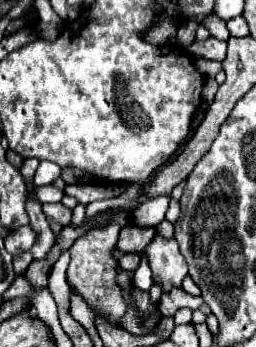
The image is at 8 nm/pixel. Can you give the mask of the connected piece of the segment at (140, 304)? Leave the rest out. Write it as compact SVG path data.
M108 225L108 229L92 229L88 233L84 233L84 237L76 239L74 245L72 245L72 261L70 261L70 267L66 271L66 281L68 285L80 295L84 297L84 301L88 303L90 311L96 315L96 317L102 317L104 321L108 321L110 325L116 325L120 327L120 319L126 315L126 293L132 297L136 309L140 313L156 313L158 311L158 303L154 303L150 299L150 293L148 291L140 291L138 287L130 287L128 291L124 287L118 285L116 277L120 273L120 267L118 267L118 259L114 255L116 251L116 241L118 241L118 233L120 233L120 227L118 225Z

